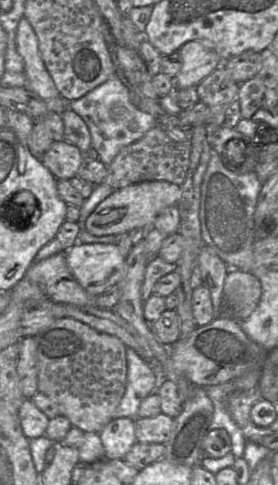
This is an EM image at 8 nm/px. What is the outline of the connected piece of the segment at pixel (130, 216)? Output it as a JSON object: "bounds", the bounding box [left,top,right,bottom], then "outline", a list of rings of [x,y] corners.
{"bounds":[85,181,181,236],"outline":[[[145,181],[115,190],[105,198],[85,222],[85,229],[95,236],[118,235],[135,228],[152,227],[156,216],[166,207],[176,205],[181,197],[181,186],[168,181]]]}

